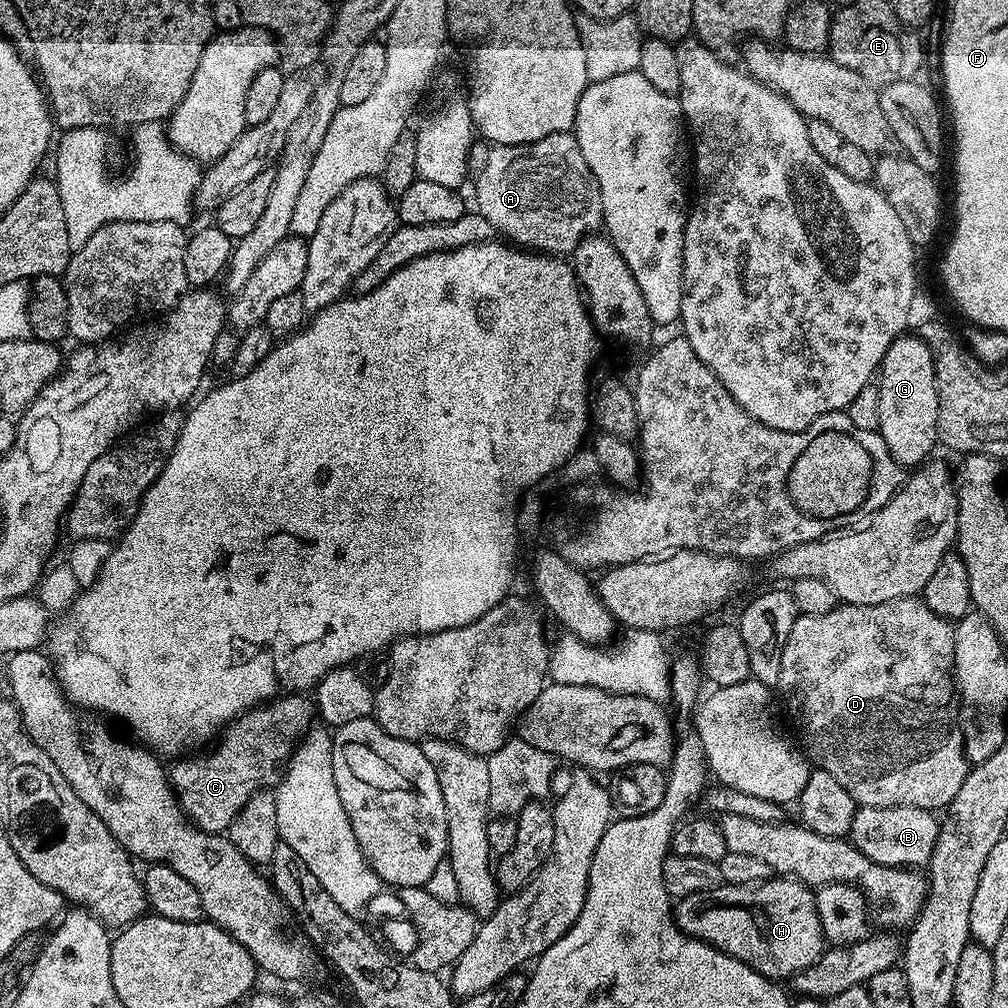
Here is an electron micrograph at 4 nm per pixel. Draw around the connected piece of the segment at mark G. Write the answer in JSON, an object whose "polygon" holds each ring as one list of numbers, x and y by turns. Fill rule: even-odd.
{"polygon":[[905,334,900,337,899,340,895,340,894,343,886,350,884,360,880,363,878,369,878,387,880,393,878,394,878,414,880,415,880,437,886,442,886,446,890,450,890,454,895,460,900,463,901,468,905,470,915,469,917,466,925,463,933,455,932,447,937,447,938,444,938,429,940,423,938,422,938,390,936,389,936,357,933,356,932,351,928,348,928,343,921,340,919,335]]}

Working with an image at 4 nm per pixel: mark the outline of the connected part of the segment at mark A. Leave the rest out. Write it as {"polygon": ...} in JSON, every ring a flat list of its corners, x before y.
{"polygon":[[571,131,551,132,546,138,538,138,538,142,529,144,498,144,489,147,486,164,482,166,480,172,475,173,474,180,476,180,475,211,479,212,482,218,486,218,486,222,490,222,493,233,500,235,501,232,502,235,509,236,509,238,504,238,511,241,513,245,523,246,525,249,535,250,540,254,571,254,578,246,578,242,582,242,585,236,595,233,603,225,604,215,602,214,598,182,594,178,590,166,586,166,586,158,582,158,582,150,578,150,578,142]]}

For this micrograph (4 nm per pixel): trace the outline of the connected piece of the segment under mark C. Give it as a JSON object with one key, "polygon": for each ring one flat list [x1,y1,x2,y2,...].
{"polygon":[[284,694,255,708,223,729,216,752,205,760,180,758,170,768,170,783,189,820,204,832,227,833,234,818,256,792,272,790,284,778,284,771,296,745,313,727,317,715,313,697,308,694]]}

